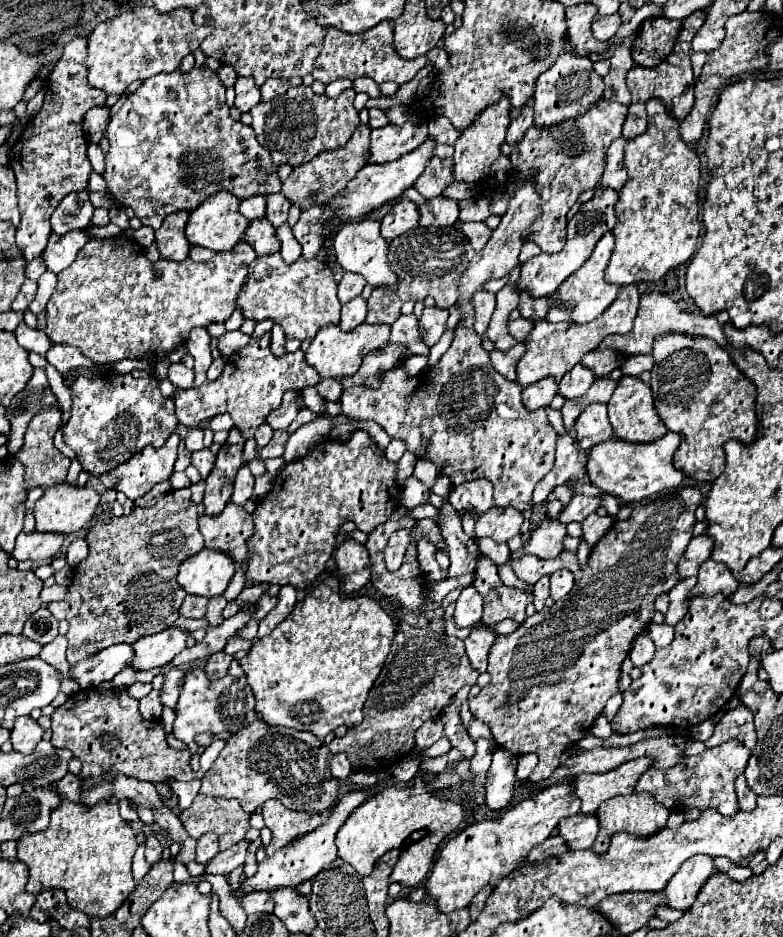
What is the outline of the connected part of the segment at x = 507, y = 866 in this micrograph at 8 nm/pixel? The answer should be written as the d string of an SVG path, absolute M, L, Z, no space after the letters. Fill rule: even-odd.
M567 777L563 783L543 789L541 793L537 793L537 797L529 797L507 809L503 817L475 823L449 839L441 849L441 855L435 861L435 867L425 883L425 889L429 897L435 897L439 911L449 913L467 907L475 893L485 885L497 885L505 875L521 867L523 857L533 849L533 845L543 843L551 835L561 817L577 815L581 803L573 791L573 781L575 777Z

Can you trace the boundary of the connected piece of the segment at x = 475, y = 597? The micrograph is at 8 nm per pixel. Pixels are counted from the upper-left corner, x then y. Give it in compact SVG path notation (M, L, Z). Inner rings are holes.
M467 587L457 599L453 621L457 627L473 627L477 621L481 621L481 611L483 597L475 591L475 587Z

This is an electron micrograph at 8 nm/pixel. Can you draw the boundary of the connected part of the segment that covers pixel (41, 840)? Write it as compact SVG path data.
M63 801L53 813L45 831L27 833L17 841L17 859L29 867L29 893L65 889L73 909L89 917L107 917L131 895L135 881L131 861L137 839L129 823L119 815L117 803L101 801L93 807Z

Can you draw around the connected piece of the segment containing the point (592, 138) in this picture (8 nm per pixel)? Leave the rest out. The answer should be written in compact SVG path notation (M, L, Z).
M599 99L595 105L591 105L591 109L587 113L583 113L571 125L561 125L561 129L559 127L531 127L531 129L527 129L523 135L523 141L517 143L509 155L511 165L513 165L513 173L501 183L495 181L495 177L481 179L481 183L477 185L477 193L491 199L491 215L503 217L507 213L507 205L509 205L509 197L511 197L509 187L513 187L515 179L519 179L519 171L535 171L535 183L539 183L539 197L543 199L543 203L539 203L539 209L541 209L539 219L535 219L535 223L531 225L531 231L527 231L527 241L537 243L541 247L541 251L559 253L567 241L567 211L577 203L581 193L595 189L599 185L599 177L603 173L603 157L605 157L611 141L621 137L625 117L627 117L625 105Z

